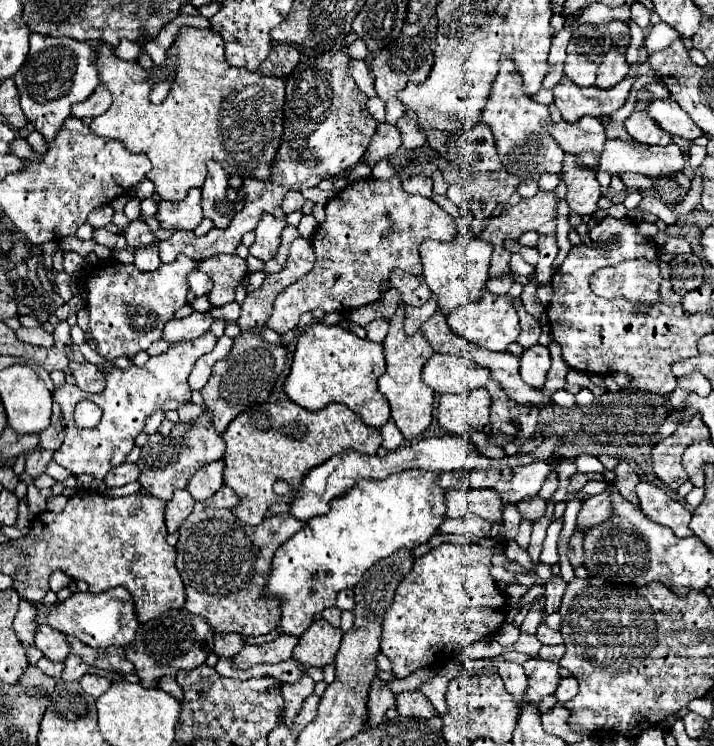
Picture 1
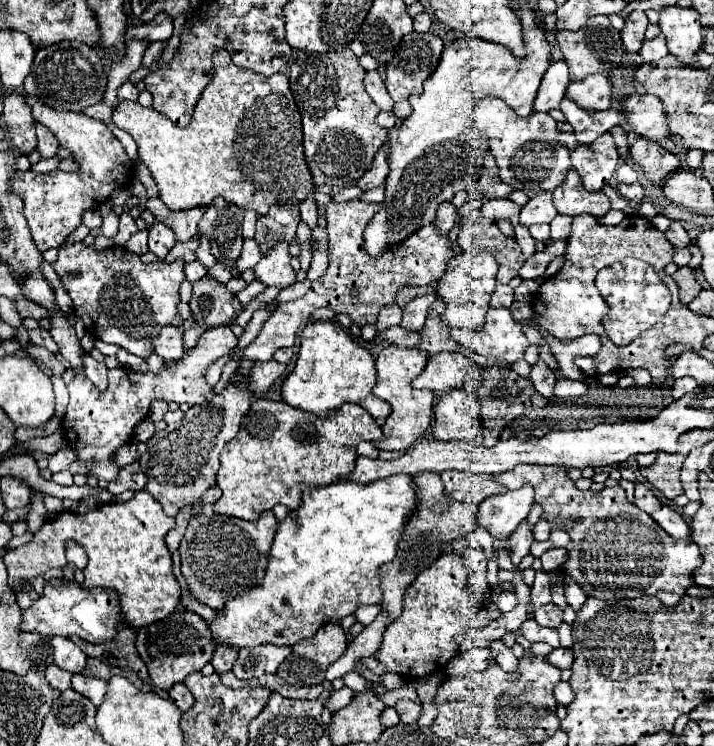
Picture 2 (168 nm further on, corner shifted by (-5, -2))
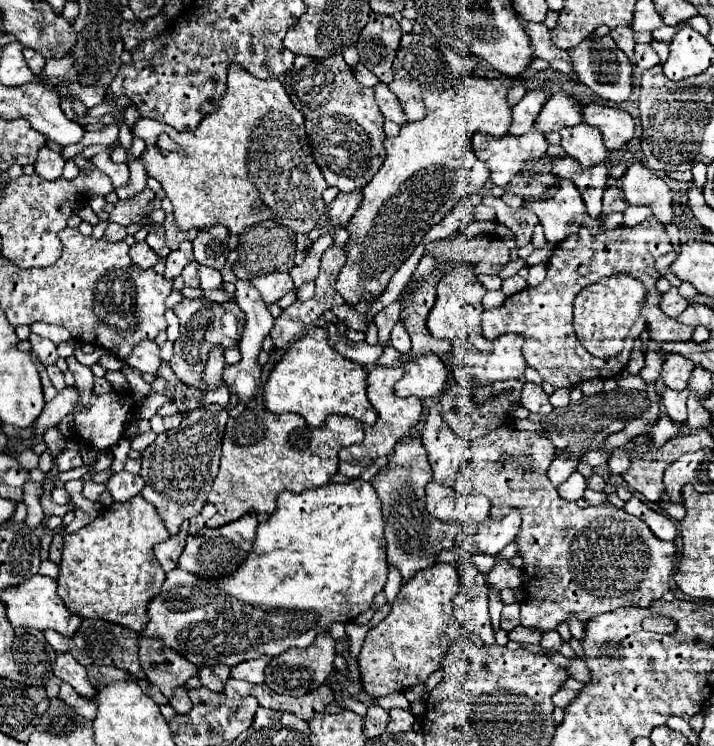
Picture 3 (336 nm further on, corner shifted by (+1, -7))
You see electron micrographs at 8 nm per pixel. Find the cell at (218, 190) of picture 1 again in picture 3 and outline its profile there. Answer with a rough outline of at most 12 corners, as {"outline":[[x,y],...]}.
{"outline":[[200,229],[192,241],[200,265],[222,271],[230,255],[230,231]]}

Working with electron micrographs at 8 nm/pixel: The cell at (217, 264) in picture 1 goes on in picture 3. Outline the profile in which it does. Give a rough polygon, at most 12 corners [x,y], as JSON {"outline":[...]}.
{"outline":[[182,299],[170,367],[202,389],[214,345],[238,345],[244,313],[232,301]]}

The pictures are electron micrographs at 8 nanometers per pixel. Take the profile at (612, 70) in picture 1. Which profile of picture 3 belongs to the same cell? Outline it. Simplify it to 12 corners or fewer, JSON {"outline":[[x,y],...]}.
{"outline":[[554,93],[536,119],[546,135],[584,121],[576,97]]}

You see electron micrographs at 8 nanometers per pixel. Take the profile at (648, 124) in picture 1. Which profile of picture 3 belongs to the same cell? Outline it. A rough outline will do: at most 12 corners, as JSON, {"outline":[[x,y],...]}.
{"outline":[[632,163],[622,177],[630,205],[672,221],[672,191],[650,167]]}

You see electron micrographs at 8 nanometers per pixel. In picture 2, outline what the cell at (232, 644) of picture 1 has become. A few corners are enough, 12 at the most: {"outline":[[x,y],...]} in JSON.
{"outline":[[216,646],[210,664],[216,674],[232,670],[238,650]]}

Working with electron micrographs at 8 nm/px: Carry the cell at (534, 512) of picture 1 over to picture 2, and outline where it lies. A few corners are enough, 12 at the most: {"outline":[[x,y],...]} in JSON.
{"outline":[[528,522],[510,538],[510,560],[518,566],[534,542]]}

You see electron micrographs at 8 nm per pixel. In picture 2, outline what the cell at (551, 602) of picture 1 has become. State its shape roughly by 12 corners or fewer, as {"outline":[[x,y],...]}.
{"outline":[[556,604],[536,608],[534,620],[540,626],[558,628],[562,610]]}

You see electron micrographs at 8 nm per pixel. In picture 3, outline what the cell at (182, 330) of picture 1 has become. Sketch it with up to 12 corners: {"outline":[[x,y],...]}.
{"outline":[[154,341],[134,347],[124,363],[140,373],[156,373],[162,363]]}

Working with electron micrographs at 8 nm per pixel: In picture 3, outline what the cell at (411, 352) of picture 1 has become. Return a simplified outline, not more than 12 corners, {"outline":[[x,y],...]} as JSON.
{"outline":[[402,367],[368,373],[378,421],[362,445],[340,449],[340,461],[388,457],[422,415],[422,401],[396,397]]}

